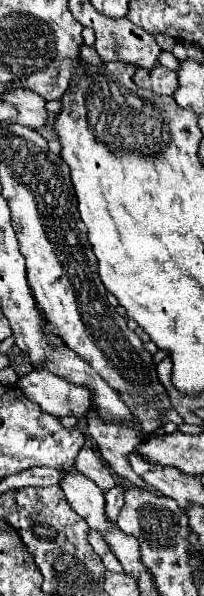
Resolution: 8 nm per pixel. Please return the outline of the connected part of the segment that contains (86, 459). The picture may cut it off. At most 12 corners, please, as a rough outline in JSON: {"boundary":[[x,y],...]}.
{"boundary":[[89,436],[75,460],[75,468],[101,490],[115,486],[109,468],[93,454]]}

